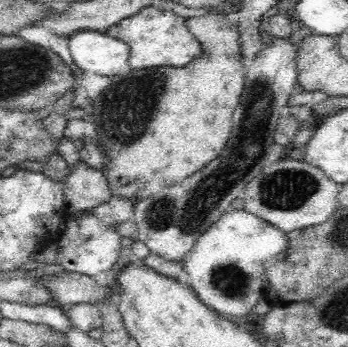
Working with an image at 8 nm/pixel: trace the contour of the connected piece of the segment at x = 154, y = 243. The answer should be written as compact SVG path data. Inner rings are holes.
M275 37L270 42L270 46L264 47L256 58L251 59L246 69L245 89L233 114L233 127L221 153L189 177L137 202L133 214L138 230L137 239L144 243L151 253L166 262L184 264L190 256L190 250L198 242L198 238L210 228L210 225L232 209L230 205L232 200L242 197L242 192L249 182L253 181L266 167L266 158L270 156L270 150L274 146L273 136L278 121L287 111L288 101L297 83L298 50L298 45L294 46L288 39Z

